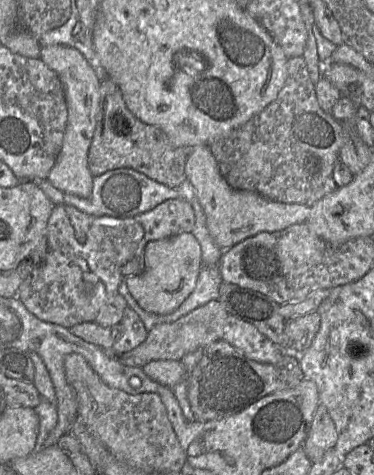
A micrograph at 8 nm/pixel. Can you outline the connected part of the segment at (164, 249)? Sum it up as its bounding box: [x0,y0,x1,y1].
[125,233,203,315]

